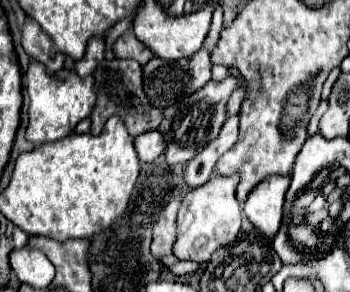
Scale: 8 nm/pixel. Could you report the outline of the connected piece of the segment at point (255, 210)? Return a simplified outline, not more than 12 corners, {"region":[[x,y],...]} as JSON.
{"region":[[290,174],[258,182],[246,216],[268,238],[280,228]]}

